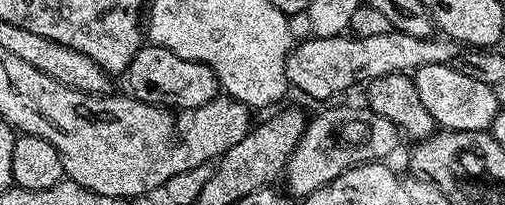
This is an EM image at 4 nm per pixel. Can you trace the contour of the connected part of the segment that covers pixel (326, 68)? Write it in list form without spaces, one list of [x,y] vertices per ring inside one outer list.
[[[390,29],[383,35],[365,36],[356,38],[354,36],[340,36],[338,38],[316,38],[307,36],[303,43],[292,49],[287,58],[287,81],[292,87],[295,86],[303,94],[311,98],[331,98],[334,94],[343,94],[350,86],[366,83],[368,80],[386,74],[398,74],[400,72],[414,72],[425,68],[429,64],[454,63],[455,58],[461,53],[458,42],[452,42],[446,36],[435,36],[432,38],[418,38],[417,36],[405,36],[405,32]]]

